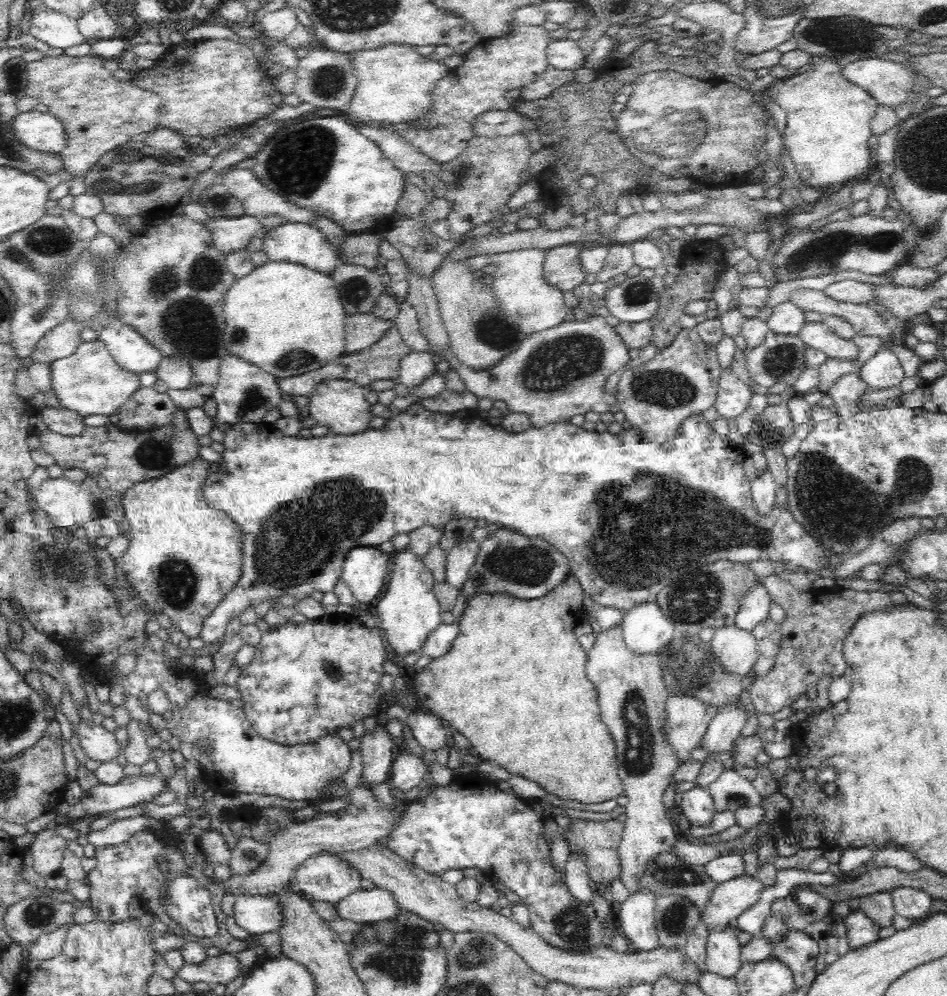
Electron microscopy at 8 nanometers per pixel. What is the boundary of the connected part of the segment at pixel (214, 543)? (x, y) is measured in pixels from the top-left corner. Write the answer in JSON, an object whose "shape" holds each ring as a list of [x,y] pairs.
{"shape":[[[194,459],[192,462],[186,463],[182,467],[178,467],[172,472],[168,472],[167,475],[159,476],[150,480],[144,480],[138,484],[134,484],[132,488],[128,488],[128,491],[124,494],[121,503],[123,504],[123,511],[125,512],[125,520],[128,521],[130,527],[130,544],[122,556],[121,569],[132,588],[138,592],[139,597],[144,600],[145,604],[155,612],[163,612],[168,616],[173,624],[173,628],[182,631],[188,638],[196,638],[199,636],[202,630],[204,620],[207,616],[218,606],[218,603],[235,587],[235,584],[239,581],[242,567],[243,567],[243,532],[240,532],[239,525],[231,519],[230,516],[222,514],[217,509],[213,509],[204,498],[203,486],[207,476],[212,471],[217,471],[218,465],[202,459]]]}

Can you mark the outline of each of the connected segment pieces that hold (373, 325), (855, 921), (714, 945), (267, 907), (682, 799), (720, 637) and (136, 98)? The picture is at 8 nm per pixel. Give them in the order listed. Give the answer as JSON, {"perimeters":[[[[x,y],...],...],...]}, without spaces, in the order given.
{"perimeters":[[[[358,311],[347,315],[345,324],[345,355],[356,354],[376,344],[386,329],[396,326],[392,321],[380,320],[373,313]]],[[[858,909],[850,912],[844,919],[847,928],[848,946],[850,950],[856,950],[879,939],[880,926],[876,925],[868,915]]],[[[732,925],[719,931],[710,931],[707,936],[705,968],[712,974],[732,978],[742,968],[741,946]]],[[[240,895],[235,898],[234,915],[240,928],[250,935],[277,932],[281,926],[280,903],[275,895]]],[[[693,787],[678,795],[677,811],[684,813],[691,824],[702,827],[710,826],[716,813],[708,789],[700,787]]],[[[735,624],[715,629],[710,647],[716,662],[724,674],[740,675],[747,680],[753,664],[757,661],[758,649],[752,632],[744,631]]],[[[63,53],[57,56],[44,55],[41,60],[27,63],[26,94],[38,100],[40,104],[48,106],[47,113],[61,120],[65,126],[67,145],[61,150],[60,155],[66,171],[72,175],[72,178],[85,175],[108,150],[116,149],[136,134],[149,133],[159,127],[157,120],[160,118],[160,95],[140,89],[134,83],[121,82],[110,75],[112,71],[101,68],[101,62],[101,59],[92,55],[74,57]]]]}

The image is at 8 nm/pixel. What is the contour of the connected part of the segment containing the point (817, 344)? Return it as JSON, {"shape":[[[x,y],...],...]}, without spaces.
{"shape":[[[806,321],[798,335],[806,347],[820,350],[829,358],[856,360],[859,356],[859,348],[852,339],[848,341],[839,338],[822,321]]]}

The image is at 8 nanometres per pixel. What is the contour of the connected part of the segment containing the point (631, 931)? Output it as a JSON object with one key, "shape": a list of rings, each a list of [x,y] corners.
{"shape":[[[638,889],[616,906],[616,932],[628,939],[632,953],[653,951],[660,946],[655,927],[657,894]]]}

